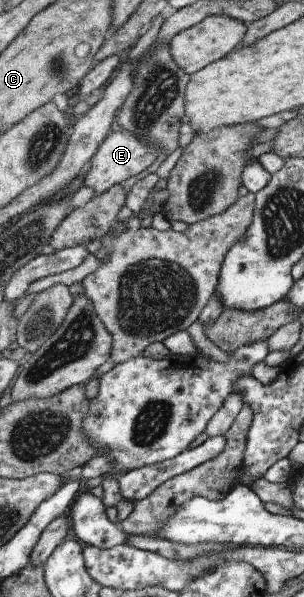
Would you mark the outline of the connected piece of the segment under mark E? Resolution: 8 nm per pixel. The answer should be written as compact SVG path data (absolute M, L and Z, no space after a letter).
M118 129L110 133L100 144L97 153L92 156L91 167L84 173L82 186L92 188L93 195L98 197L106 193L113 185L118 185L130 177L141 173L145 166L152 163L158 157L158 147L142 143L132 133Z

